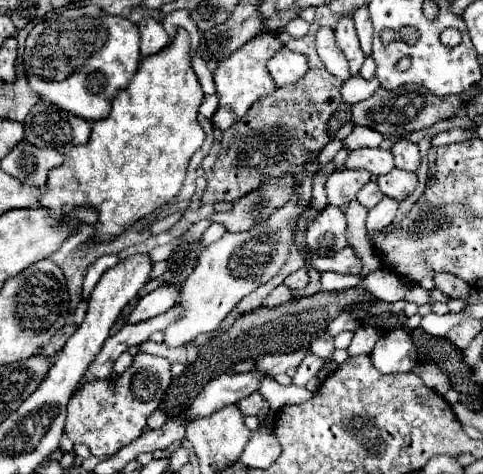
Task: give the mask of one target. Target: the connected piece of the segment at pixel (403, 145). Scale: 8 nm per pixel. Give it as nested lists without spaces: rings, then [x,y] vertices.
[[[398,139],[394,145],[392,145],[392,155],[394,155],[394,161],[396,161],[396,167],[398,169],[404,169],[404,171],[416,171],[418,165],[420,165],[420,153],[418,153],[418,145],[408,141],[408,139]]]

